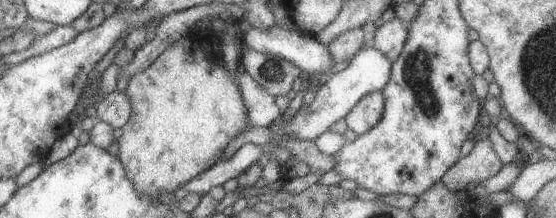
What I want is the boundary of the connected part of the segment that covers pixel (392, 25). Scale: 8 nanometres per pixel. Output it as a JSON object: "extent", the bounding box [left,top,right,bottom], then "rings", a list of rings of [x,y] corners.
{"extent":[371,17,407,62],"rings":[[[394,17],[375,28],[371,47],[383,53],[393,62],[402,51],[406,36],[407,24],[404,24],[403,20]]]}

